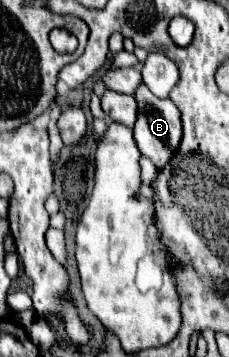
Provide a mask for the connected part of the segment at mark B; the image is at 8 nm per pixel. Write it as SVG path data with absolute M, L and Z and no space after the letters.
M142 82L136 90L136 102L138 102L138 120L134 124L134 140L138 144L138 150L142 156L150 158L156 168L162 168L172 154L178 150L180 138L182 138L182 122L180 122L180 110L170 98L158 98L154 96L148 86Z

